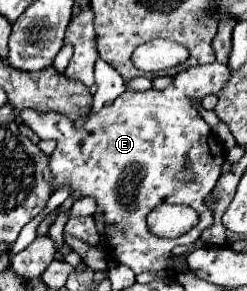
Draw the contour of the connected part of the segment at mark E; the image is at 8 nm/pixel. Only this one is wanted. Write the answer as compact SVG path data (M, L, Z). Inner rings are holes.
M209 63L197 65L183 73L175 75L175 83L167 89L149 89L149 91L135 91L127 89L121 97L117 97L111 105L103 107L99 113L91 115L85 125L75 127L67 117L59 113L37 113L32 109L24 109L20 116L26 124L39 137L55 139L57 151L49 157L49 169L53 175L53 191L63 185L69 185L69 197L83 199L93 197L97 203L97 213L103 213L105 223L105 243L109 255L133 269L137 275L147 271L163 271L163 269L185 269L187 261L183 257L171 255L173 247L183 243L195 243L199 233L213 225L213 213L203 205L203 197L215 187L221 167L225 163L221 143L217 141L211 127L203 121L203 117L193 109L191 97L203 99L205 95L219 93L219 89L227 83L231 71L223 63ZM161 203L175 203L175 205L189 205L199 213L199 223L187 234L175 239L159 239L147 231L147 215Z

